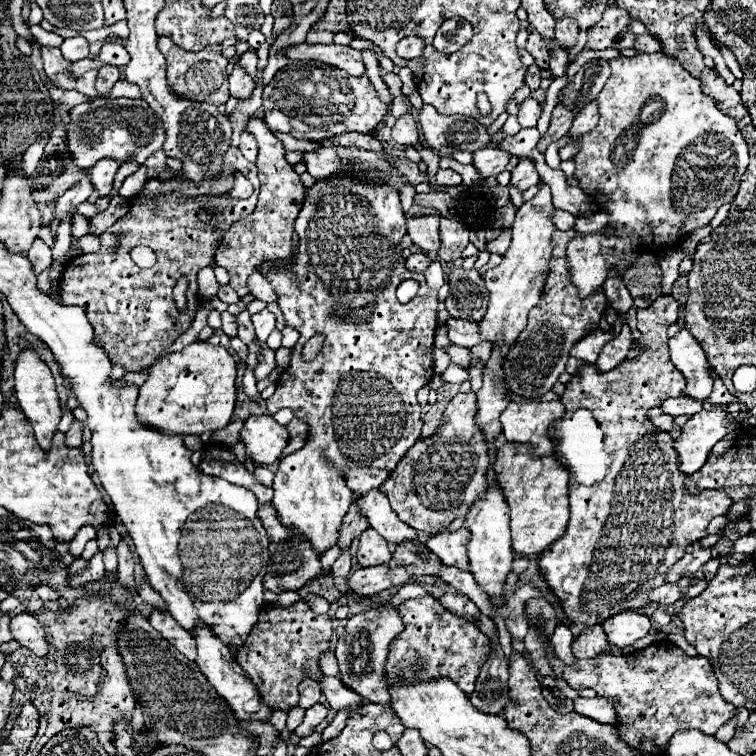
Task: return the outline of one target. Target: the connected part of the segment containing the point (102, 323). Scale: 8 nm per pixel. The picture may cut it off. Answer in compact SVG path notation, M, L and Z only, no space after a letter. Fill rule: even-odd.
M230 147L224 159L226 169L218 181L218 187L232 187L234 175L242 173L254 185L254 193L248 199L226 197L226 201L216 203L218 227L204 225L198 219L198 205L194 201L180 203L180 197L198 197L202 193L214 195L214 181L212 185L208 181L206 185L196 187L192 181L186 181L182 177L170 181L150 179L140 191L140 195L134 197L128 215L100 235L100 251L78 255L66 263L66 271L58 283L60 303L78 305L86 311L86 317L94 327L96 343L104 347L106 355L112 359L112 365L120 365L126 371L144 371L160 357L160 353L168 345L172 345L184 331L190 329L200 305L196 273L212 263L214 253L218 249L218 239L224 237L224 231L234 221L250 215L258 199L260 183L256 175L256 165L246 161L238 147ZM136 245L148 245L156 253L154 267L140 269L130 259L130 251ZM180 277L188 279L188 313L176 309L172 295L172 289Z

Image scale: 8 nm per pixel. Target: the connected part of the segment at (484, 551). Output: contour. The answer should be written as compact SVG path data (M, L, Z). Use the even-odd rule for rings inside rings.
M488 477L488 489L484 493L484 499L476 501L466 515L464 527L470 529L472 539L468 543L468 557L470 557L470 573L474 575L474 581L486 591L490 601L504 597L506 589L506 577L512 571L514 551L510 547L510 507L502 495L502 489L494 483L494 477Z

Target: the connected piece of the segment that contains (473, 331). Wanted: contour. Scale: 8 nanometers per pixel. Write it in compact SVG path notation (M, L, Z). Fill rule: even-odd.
M448 319L448 339L450 343L458 347L472 349L474 345L480 343L478 335L478 323L474 321L462 321L462 319Z

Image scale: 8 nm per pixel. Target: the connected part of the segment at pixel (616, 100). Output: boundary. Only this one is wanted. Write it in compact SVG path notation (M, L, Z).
M642 53L632 59L618 57L608 63L612 75L598 95L600 121L580 141L574 163L580 189L594 199L600 211L610 215L608 227L612 227L614 233L576 233L568 243L566 261L570 283L578 289L580 299L602 289L610 267L616 265L616 271L624 275L624 271L636 263L638 255L642 255L640 249L672 249L684 235L708 225L716 211L736 197L740 179L748 167L748 145L736 121L716 109L714 101L700 91L700 81L684 71L676 59L662 53Z

